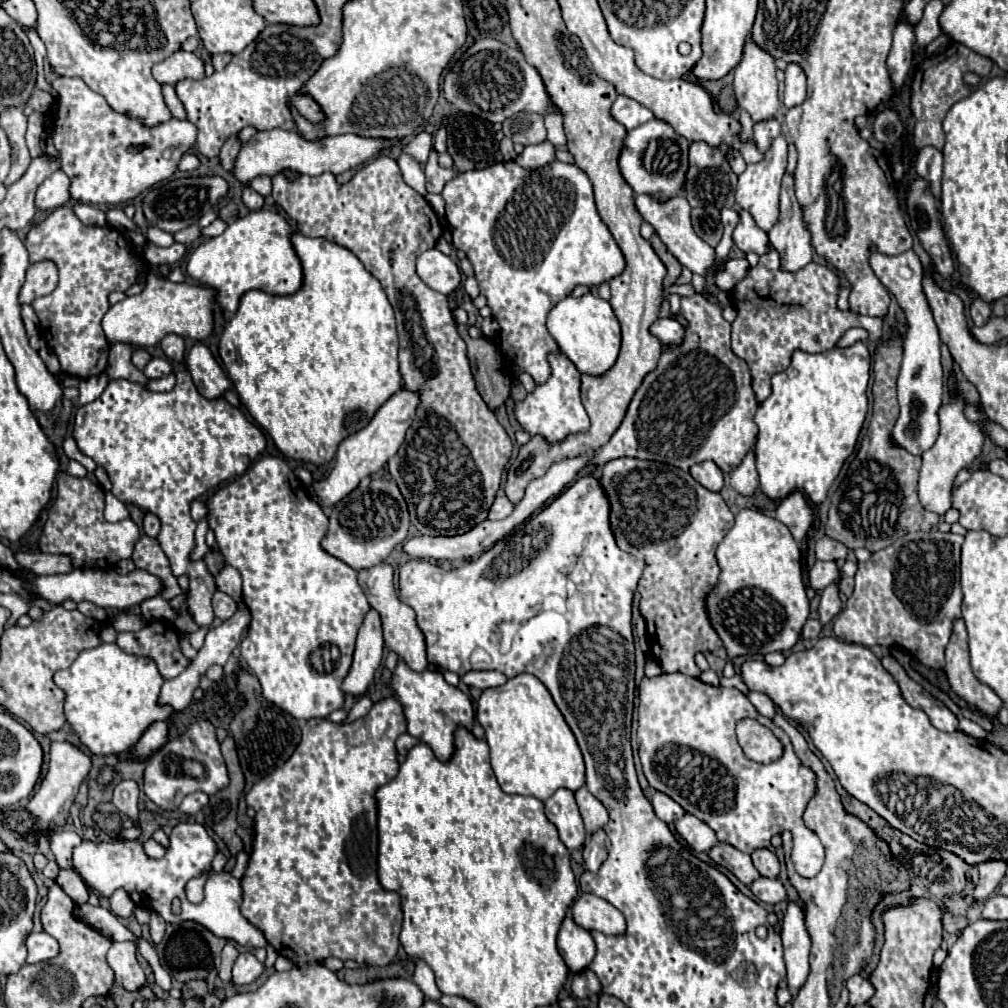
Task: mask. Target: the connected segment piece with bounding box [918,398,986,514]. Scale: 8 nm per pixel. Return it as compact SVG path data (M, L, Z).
M952 398L950 404L940 408L940 436L936 444L922 454L922 466L920 466L920 482L918 482L918 496L926 510L936 514L946 514L950 510L950 490L954 484L956 474L962 468L970 468L974 460L982 452L984 434L978 424L964 418L964 400Z

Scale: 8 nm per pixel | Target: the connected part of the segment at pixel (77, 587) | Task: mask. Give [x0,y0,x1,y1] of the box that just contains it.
[32,568,162,608]

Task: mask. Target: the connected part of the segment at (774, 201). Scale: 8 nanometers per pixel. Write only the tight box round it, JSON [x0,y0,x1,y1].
[736,136,786,232]

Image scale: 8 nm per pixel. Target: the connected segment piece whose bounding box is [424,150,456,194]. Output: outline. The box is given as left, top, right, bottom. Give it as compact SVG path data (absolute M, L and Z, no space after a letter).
M432 150L430 158L426 162L424 172L426 172L426 188L428 188L430 194L440 194L442 188L444 188L444 184L450 182L450 178L456 176L456 172L452 168L438 166L438 154L436 154L436 150Z

